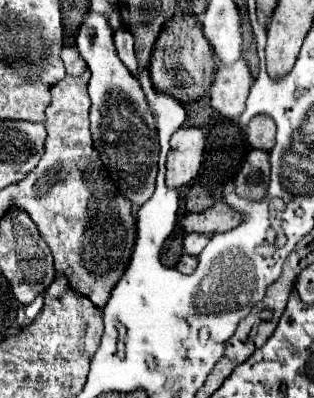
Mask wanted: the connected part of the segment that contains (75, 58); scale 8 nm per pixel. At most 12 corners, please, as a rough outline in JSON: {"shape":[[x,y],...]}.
{"shape":[[63,46],[61,60],[69,76],[87,70],[75,46]]}

